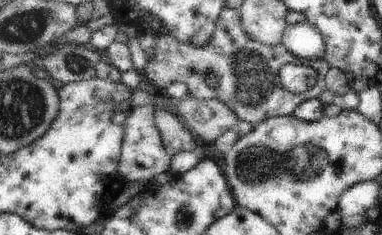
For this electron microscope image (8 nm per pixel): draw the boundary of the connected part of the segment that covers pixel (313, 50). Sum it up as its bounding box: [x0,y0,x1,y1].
[281,22,325,60]

